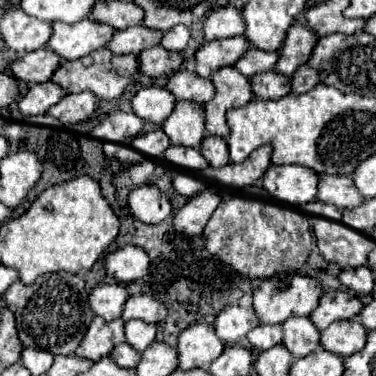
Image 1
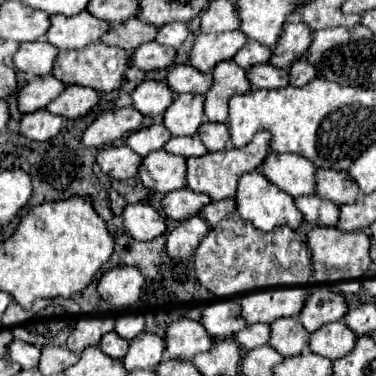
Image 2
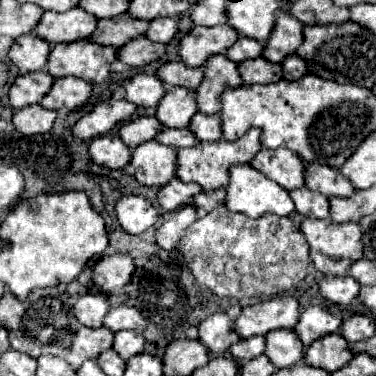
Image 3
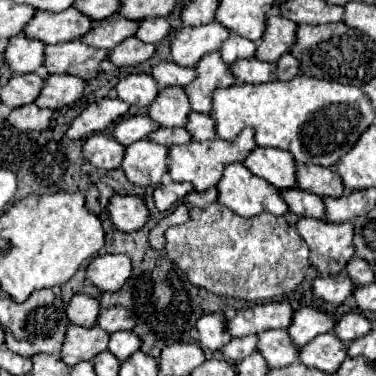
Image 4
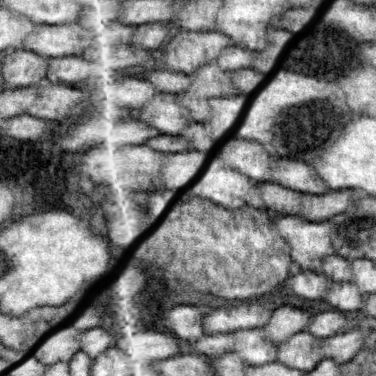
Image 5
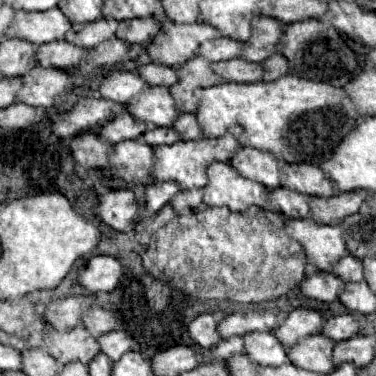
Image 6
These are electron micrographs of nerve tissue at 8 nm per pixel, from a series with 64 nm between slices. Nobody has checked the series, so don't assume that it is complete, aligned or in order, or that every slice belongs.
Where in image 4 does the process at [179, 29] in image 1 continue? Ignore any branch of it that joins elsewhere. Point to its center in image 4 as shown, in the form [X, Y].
[151, 30]

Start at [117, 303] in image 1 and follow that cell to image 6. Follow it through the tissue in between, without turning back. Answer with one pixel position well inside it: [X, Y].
[64, 314]

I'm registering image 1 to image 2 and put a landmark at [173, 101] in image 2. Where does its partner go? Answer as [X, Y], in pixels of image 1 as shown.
[168, 107]

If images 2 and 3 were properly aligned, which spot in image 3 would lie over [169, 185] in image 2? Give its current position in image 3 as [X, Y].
[167, 177]

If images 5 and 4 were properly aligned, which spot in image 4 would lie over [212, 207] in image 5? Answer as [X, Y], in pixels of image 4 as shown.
[229, 214]

